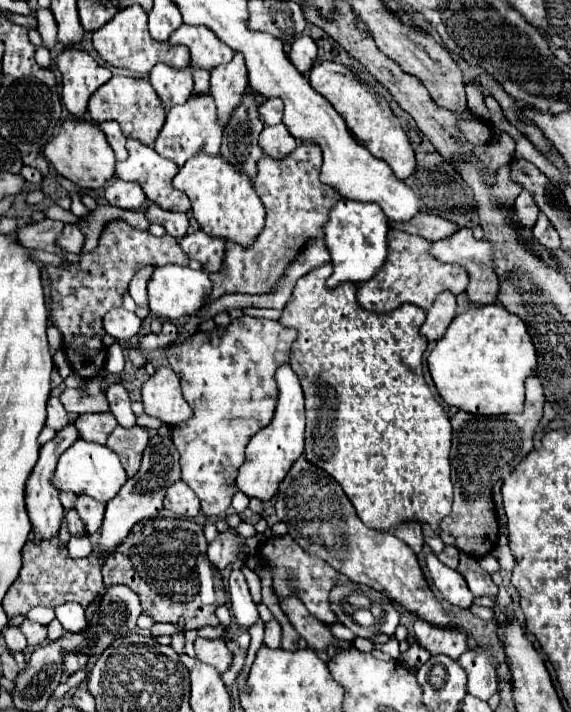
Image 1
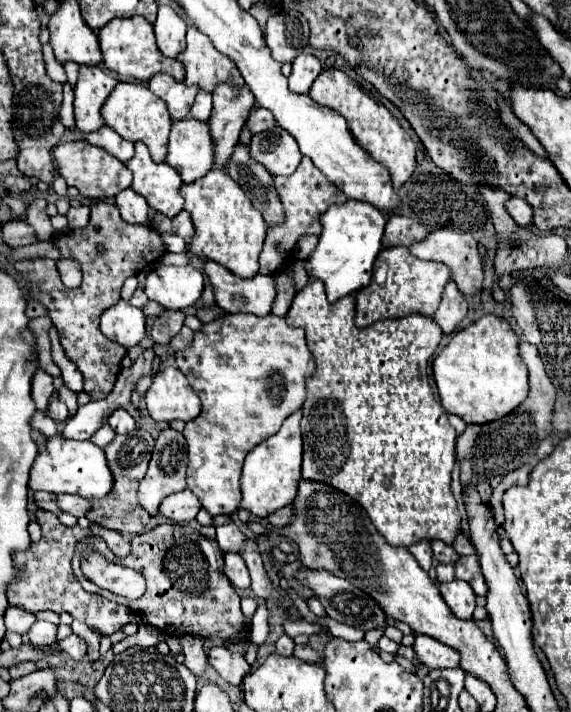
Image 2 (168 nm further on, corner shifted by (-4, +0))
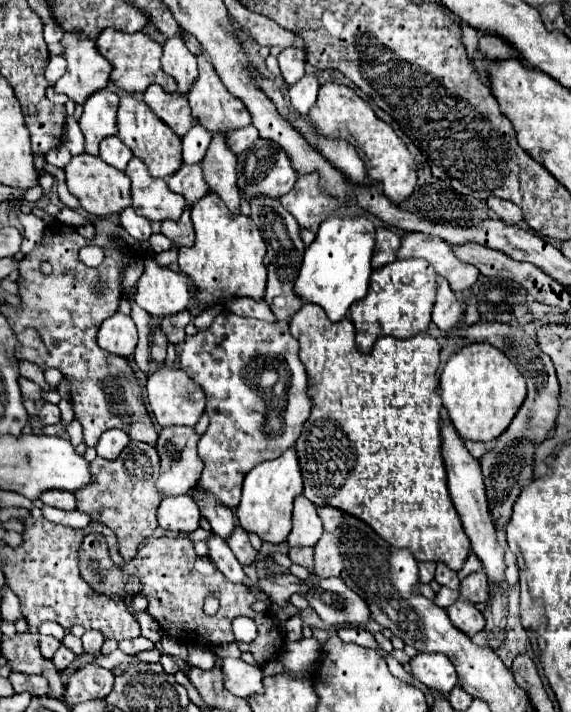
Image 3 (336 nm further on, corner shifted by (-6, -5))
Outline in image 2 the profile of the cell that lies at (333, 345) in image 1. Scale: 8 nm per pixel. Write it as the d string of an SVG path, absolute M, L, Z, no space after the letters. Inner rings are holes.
M314 280L296 294L286 314L288 326L306 330L308 350L316 362L316 374L308 378L308 398L300 422L304 442L302 478L324 482L354 498L390 546L412 546L422 540L452 544L462 520L450 490L456 432L448 424L448 412L434 398L426 372L428 358L442 340L442 330L432 318L420 314L402 320L380 320L358 330L352 312L354 296L328 304L324 286Z

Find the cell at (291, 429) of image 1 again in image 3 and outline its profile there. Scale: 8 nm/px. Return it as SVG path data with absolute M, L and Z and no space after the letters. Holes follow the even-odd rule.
M290 447L282 453L282 457L272 459L272 461L262 461L250 473L246 473L242 499L236 509L242 529L254 531L256 535L260 535L262 541L270 541L270 543L284 541L292 527L290 523L292 501L298 495L302 495L302 475L300 475L296 449Z

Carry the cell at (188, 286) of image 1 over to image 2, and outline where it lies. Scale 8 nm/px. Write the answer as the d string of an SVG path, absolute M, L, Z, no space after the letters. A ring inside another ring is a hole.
M158 266L144 282L144 294L166 310L190 308L204 290L204 276L194 266Z

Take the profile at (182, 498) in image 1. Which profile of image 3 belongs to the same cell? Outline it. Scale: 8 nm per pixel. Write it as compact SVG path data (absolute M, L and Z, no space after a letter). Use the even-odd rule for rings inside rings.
M190 495L164 497L158 507L158 523L162 529L176 533L192 533L198 527L200 509Z

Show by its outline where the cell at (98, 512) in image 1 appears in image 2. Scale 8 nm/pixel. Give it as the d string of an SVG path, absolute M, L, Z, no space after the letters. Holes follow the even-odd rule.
M56 496L56 504L62 512L68 512L68 514L74 514L76 518L84 516L88 510L90 510L90 500L84 500L82 496Z

